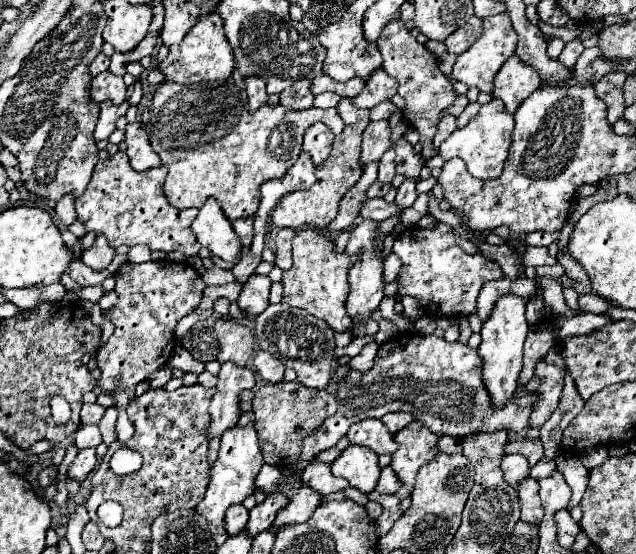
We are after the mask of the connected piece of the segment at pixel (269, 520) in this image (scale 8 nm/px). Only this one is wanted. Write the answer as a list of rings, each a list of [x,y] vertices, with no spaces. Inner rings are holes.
[[[271,493],[271,497],[267,497],[265,503],[255,505],[249,511],[249,521],[247,521],[247,527],[245,527],[247,535],[255,537],[261,531],[267,531],[273,525],[275,515],[283,505],[287,505],[287,497],[279,497],[279,493]]]

